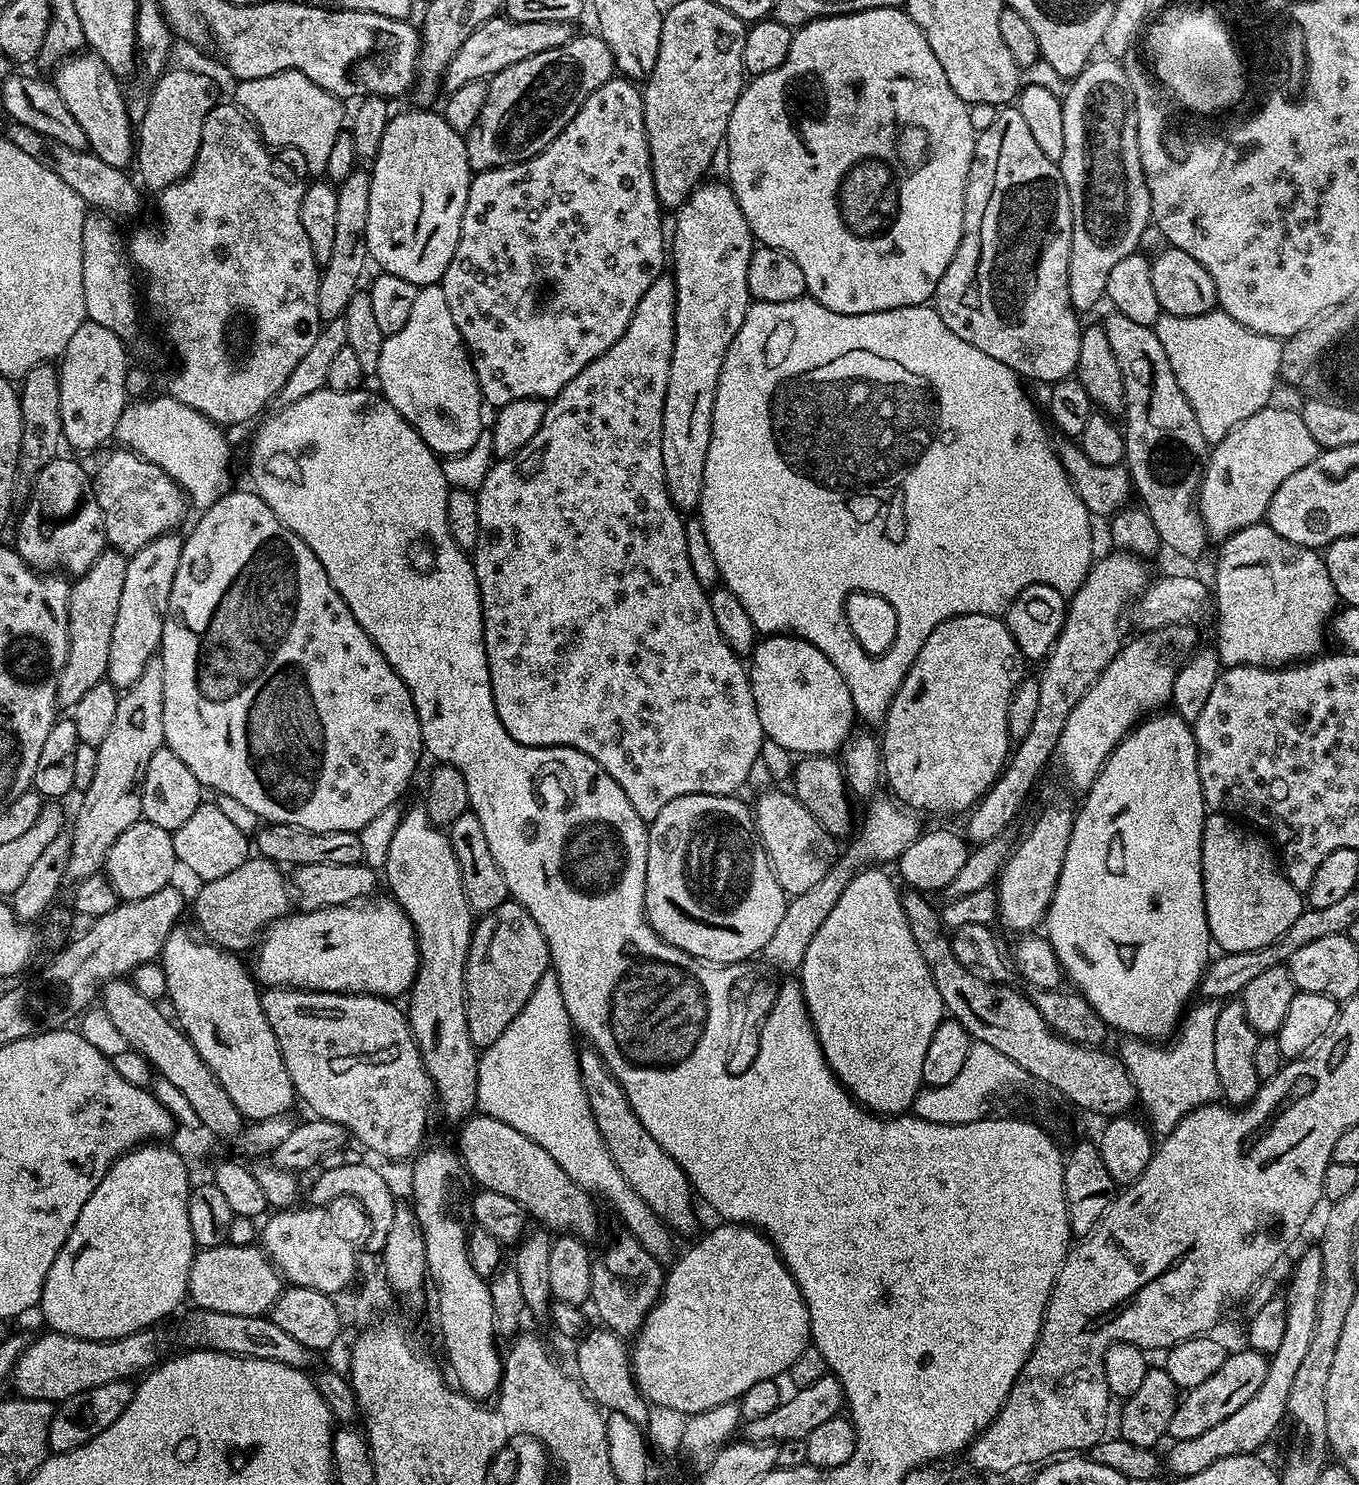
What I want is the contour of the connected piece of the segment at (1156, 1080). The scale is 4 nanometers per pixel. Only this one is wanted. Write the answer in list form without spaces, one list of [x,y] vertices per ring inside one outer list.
[[[1207,999],[1201,1001],[1201,1003],[1196,1007],[1193,1005],[1187,1011],[1175,1039],[1170,1042],[1173,1043],[1168,1046],[1162,1046],[1163,1043],[1160,1042],[1146,1041],[1143,1037],[1121,1039],[1120,1049],[1118,1049],[1120,1060],[1127,1067],[1131,1081],[1134,1082],[1137,1099],[1141,1107],[1146,1107],[1151,1129],[1154,1132],[1156,1130],[1159,1133],[1157,1135],[1160,1136],[1172,1133],[1186,1114],[1202,1105],[1215,1103],[1221,1097],[1218,1072],[1215,1069],[1214,1045],[1215,1023],[1218,1022],[1224,1004],[1221,999]]]

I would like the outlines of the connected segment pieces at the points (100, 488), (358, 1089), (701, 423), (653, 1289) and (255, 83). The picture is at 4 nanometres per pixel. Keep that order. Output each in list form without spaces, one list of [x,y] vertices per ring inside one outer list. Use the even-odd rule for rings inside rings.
[[[116,450],[94,472],[98,506],[104,515],[104,535],[117,552],[131,554],[154,542],[162,534],[179,529],[186,509],[184,491],[157,464],[141,459],[135,452]]]
[[[265,987],[260,994],[262,1010],[266,1014],[266,1022],[270,1022],[270,1030],[274,1030],[274,1038],[278,1042],[278,1050],[282,1054],[282,1062],[286,1062],[286,1070],[290,1074],[292,1088],[297,1097],[309,1108],[313,1117],[330,1122],[338,1122],[346,1129],[353,1141],[357,1140],[364,1148],[385,1156],[388,1160],[404,1160],[415,1157],[425,1147],[424,1135],[428,1132],[428,1111],[434,1108],[434,1089],[432,1079],[426,1074],[416,1039],[408,1025],[408,1018],[399,1003],[382,996],[362,996],[358,992],[309,992],[302,988]]]
[[[701,182],[699,186],[688,195],[688,200],[681,208],[675,209],[676,229],[670,232],[670,275],[676,281],[676,309],[674,310],[674,354],[670,362],[670,378],[666,386],[666,402],[662,410],[662,470],[666,474],[666,490],[670,494],[670,502],[681,514],[692,514],[699,509],[702,498],[702,482],[704,481],[704,471],[706,470],[706,450],[710,450],[710,438],[712,437],[712,415],[714,414],[714,398],[716,397],[716,387],[718,378],[722,370],[722,362],[726,358],[726,350],[730,350],[730,342],[734,342],[734,334],[742,330],[742,322],[748,313],[748,305],[752,300],[752,295],[748,289],[748,270],[750,268],[750,258],[754,247],[754,237],[738,202],[734,198],[731,187],[727,183],[708,184]]]
[[[621,1234],[617,1240],[612,1240],[604,1248],[604,1257],[593,1259],[590,1274],[591,1307],[596,1307],[600,1315],[599,1323],[610,1329],[615,1336],[621,1338],[635,1337],[648,1311],[660,1299],[664,1291],[666,1272],[661,1261],[655,1260],[633,1236]],[[661,1268],[661,1269],[660,1269]]]
[[[279,72],[266,78],[242,80],[235,86],[235,103],[255,122],[265,144],[273,149],[293,148],[304,155],[309,170],[316,172],[312,174],[323,173],[334,138],[338,138],[346,124],[346,112],[344,116],[340,105],[343,103],[337,97],[310,82],[301,72]]]

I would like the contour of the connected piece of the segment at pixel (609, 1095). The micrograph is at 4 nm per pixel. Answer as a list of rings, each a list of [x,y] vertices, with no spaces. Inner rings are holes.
[[[588,1046],[579,1053],[580,1077],[582,1090],[586,1090],[586,1102],[590,1102],[590,1114],[594,1114],[594,1122],[598,1122],[598,1134],[602,1134],[606,1150],[610,1150],[610,1158],[614,1158],[614,1166],[622,1170],[622,1178],[638,1190],[638,1194],[650,1206],[654,1214],[664,1221],[673,1233],[688,1232],[696,1224],[696,1212],[692,1209],[694,1192],[688,1183],[688,1175],[650,1138],[646,1126],[638,1122],[638,1114],[630,1110],[630,1102],[622,1090],[622,1086],[610,1074],[606,1062],[592,1047]]]

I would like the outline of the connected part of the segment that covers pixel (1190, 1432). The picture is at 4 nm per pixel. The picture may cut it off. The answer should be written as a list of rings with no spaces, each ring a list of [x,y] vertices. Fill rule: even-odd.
[[[1243,1350],[1233,1351],[1222,1362],[1221,1368],[1211,1378],[1206,1378],[1202,1386],[1194,1386],[1183,1393],[1182,1399],[1176,1405],[1174,1418],[1170,1418],[1170,1430],[1168,1436],[1173,1441],[1185,1440],[1186,1438],[1198,1438],[1198,1434],[1205,1430],[1214,1430],[1218,1422],[1230,1418],[1230,1414],[1242,1410],[1254,1394],[1262,1386],[1262,1378],[1266,1378],[1268,1360],[1265,1353]]]

